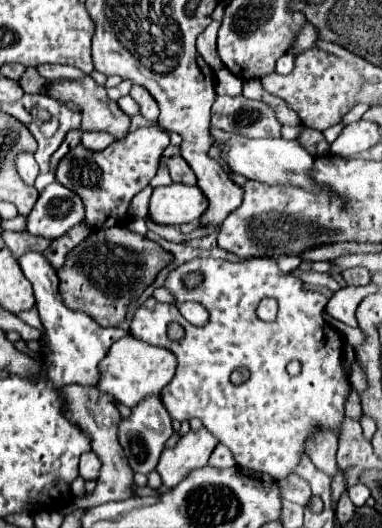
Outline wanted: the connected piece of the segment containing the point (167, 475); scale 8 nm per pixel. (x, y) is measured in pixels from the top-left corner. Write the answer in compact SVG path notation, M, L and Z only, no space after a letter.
M206 429L190 431L184 437L180 437L180 441L172 449L162 451L160 461L156 465L162 483L166 487L174 487L178 485L178 481L184 479L188 471L208 465L208 457L216 445L218 439Z

